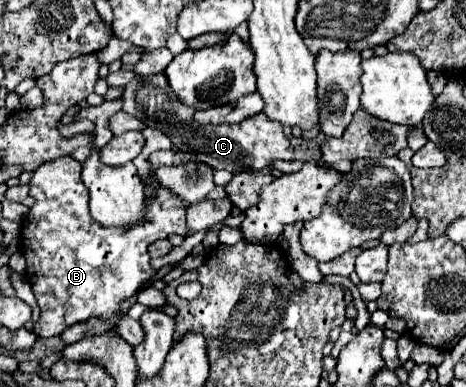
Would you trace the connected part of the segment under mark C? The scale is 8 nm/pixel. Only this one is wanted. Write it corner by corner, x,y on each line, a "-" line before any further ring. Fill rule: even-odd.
165,73
135,77
125,87
121,101
125,113
135,115
137,109
137,117
149,123
149,127
165,131
165,135
169,135
169,139
173,141
173,147
185,153
193,153
201,163
213,169
227,169
231,173
239,173
241,169
263,169
277,159
293,159
293,149
283,133
281,123
271,121
265,113
259,113
257,117
247,117
245,121
235,125
203,125
193,121
195,111
191,107
185,107
177,99

